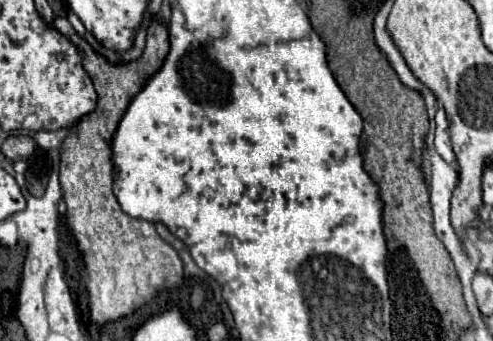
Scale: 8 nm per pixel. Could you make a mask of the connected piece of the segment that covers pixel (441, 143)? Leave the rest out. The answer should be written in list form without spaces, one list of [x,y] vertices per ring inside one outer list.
[[[443,109],[437,111],[435,121],[437,121],[437,131],[435,131],[435,147],[437,147],[437,153],[439,153],[449,165],[453,165],[453,163],[455,163],[455,153],[453,153],[453,149],[451,149],[449,125],[447,125],[445,111],[443,111]]]

